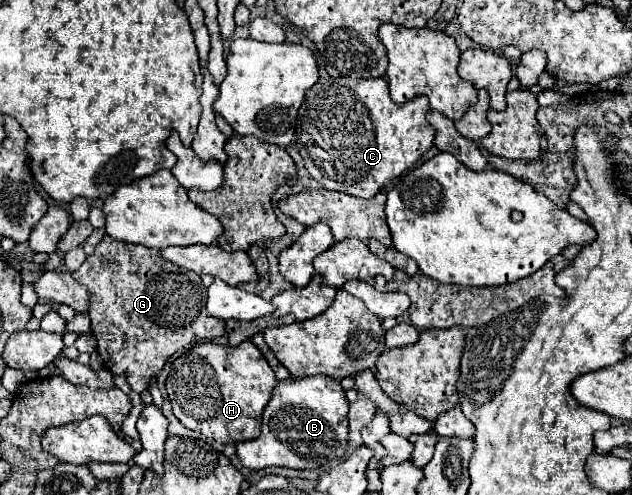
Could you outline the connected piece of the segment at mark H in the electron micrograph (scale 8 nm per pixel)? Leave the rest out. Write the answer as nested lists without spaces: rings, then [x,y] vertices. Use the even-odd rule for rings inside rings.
[[[207,341],[173,359],[165,389],[175,417],[187,429],[219,443],[239,443],[259,437],[261,413],[275,385],[273,369],[251,341],[243,341],[237,347]]]

